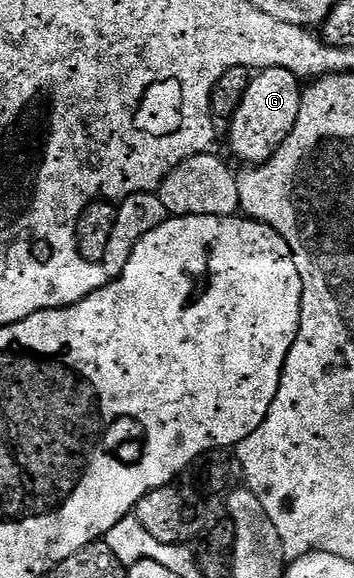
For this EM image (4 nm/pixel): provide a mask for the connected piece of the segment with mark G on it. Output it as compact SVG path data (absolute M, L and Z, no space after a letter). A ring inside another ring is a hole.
M263 68L251 79L248 90L244 90L244 98L240 106L230 117L230 152L238 160L243 160L243 165L257 166L266 163L274 156L274 152L284 142L291 130L296 126L296 118L300 114L300 102L304 91L300 77L292 74L287 68Z

